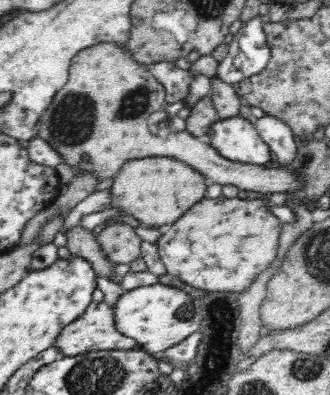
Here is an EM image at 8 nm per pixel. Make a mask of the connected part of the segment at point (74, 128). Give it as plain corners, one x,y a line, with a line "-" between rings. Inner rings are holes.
94,45
94,47
90,47
90,49
84,49
80,53
76,54
76,57
72,59
72,65
70,65
69,76
67,77
67,82
62,89
59,89
56,92
56,96
54,97
52,103
48,105
48,109
44,111
37,123
37,135
44,139
44,141
50,144
50,147
56,149
62,157
64,157
64,163
71,165
72,167
79,167
80,171
76,174
80,174
82,172
92,172
94,176
98,176
98,181
107,180
108,178
114,177
120,169
122,169
122,165
126,163
126,161
130,161
130,159
142,159
146,157
173,157
178,161
183,161
187,163
190,167
193,167
196,171
199,171
204,177
207,185
212,185
213,183
219,183
220,185
233,185
238,187
240,190
244,190
248,192
250,195
261,196
266,193
284,193
288,191
296,191
296,189
300,189
302,187
302,182
300,182
300,176
296,174
296,172
292,172
292,170
288,170
288,168
280,167
280,168
265,168
264,166
247,164
240,161
230,161
225,157
222,157
222,154
218,153
216,149
214,149
207,140
201,139
188,133
186,130
181,132
176,132
173,128
170,133
166,135
166,137
157,136
154,133
154,127
149,122
150,115
152,113
163,109
166,100
166,92
164,92
164,86
154,78
154,74
150,72
150,68
146,68
146,65
141,64
140,62
136,62
132,57
132,52
127,48
127,45

